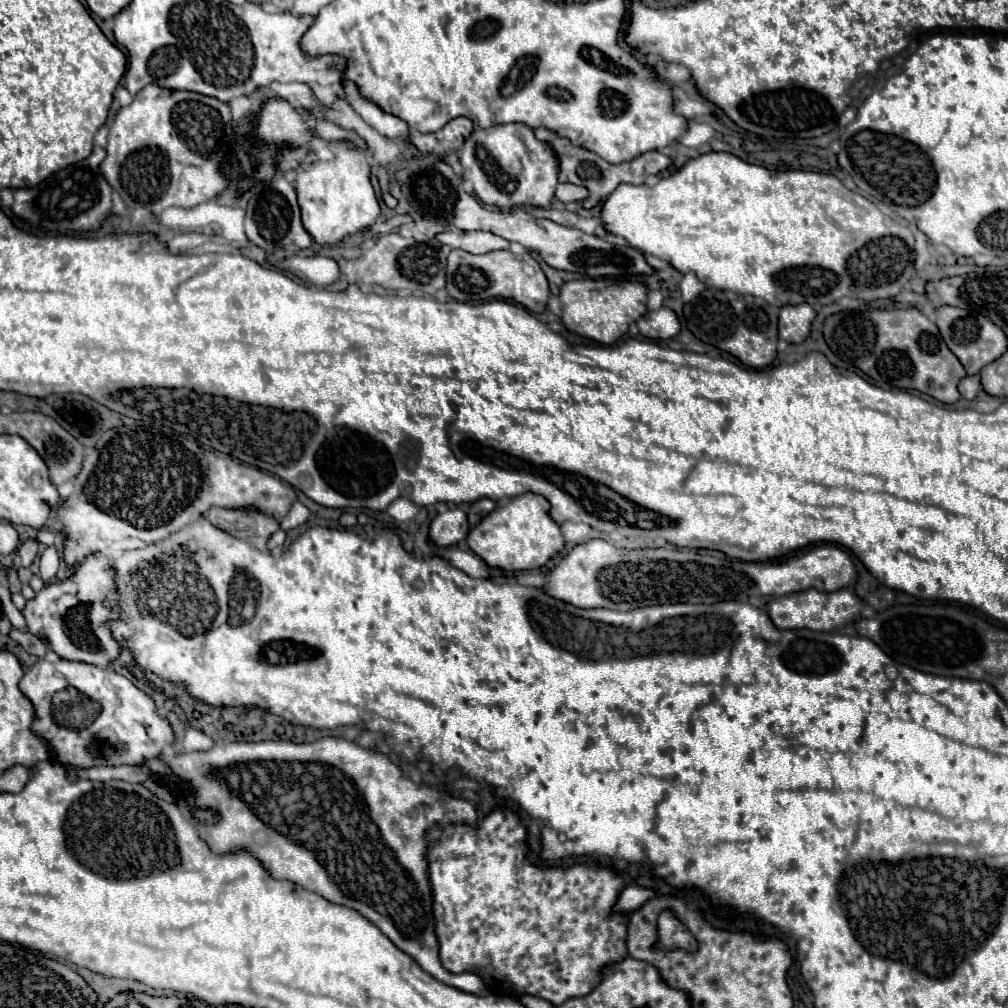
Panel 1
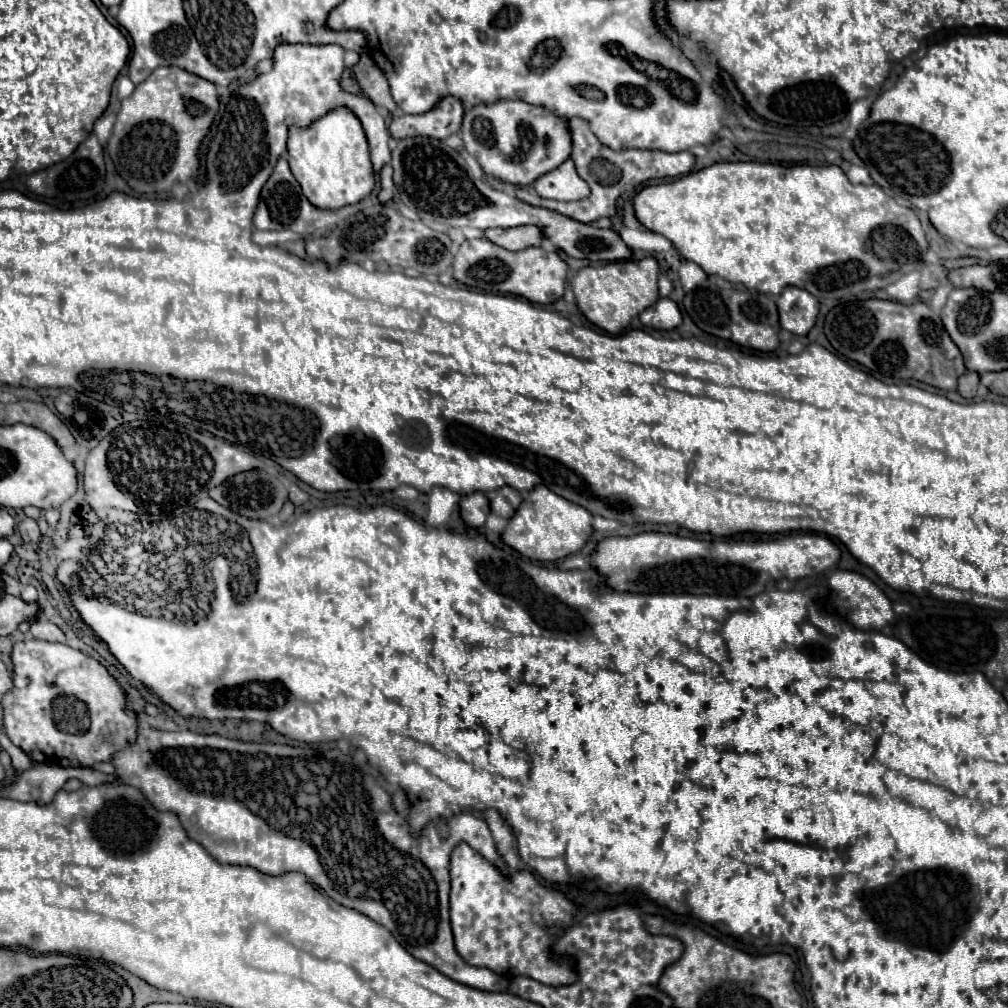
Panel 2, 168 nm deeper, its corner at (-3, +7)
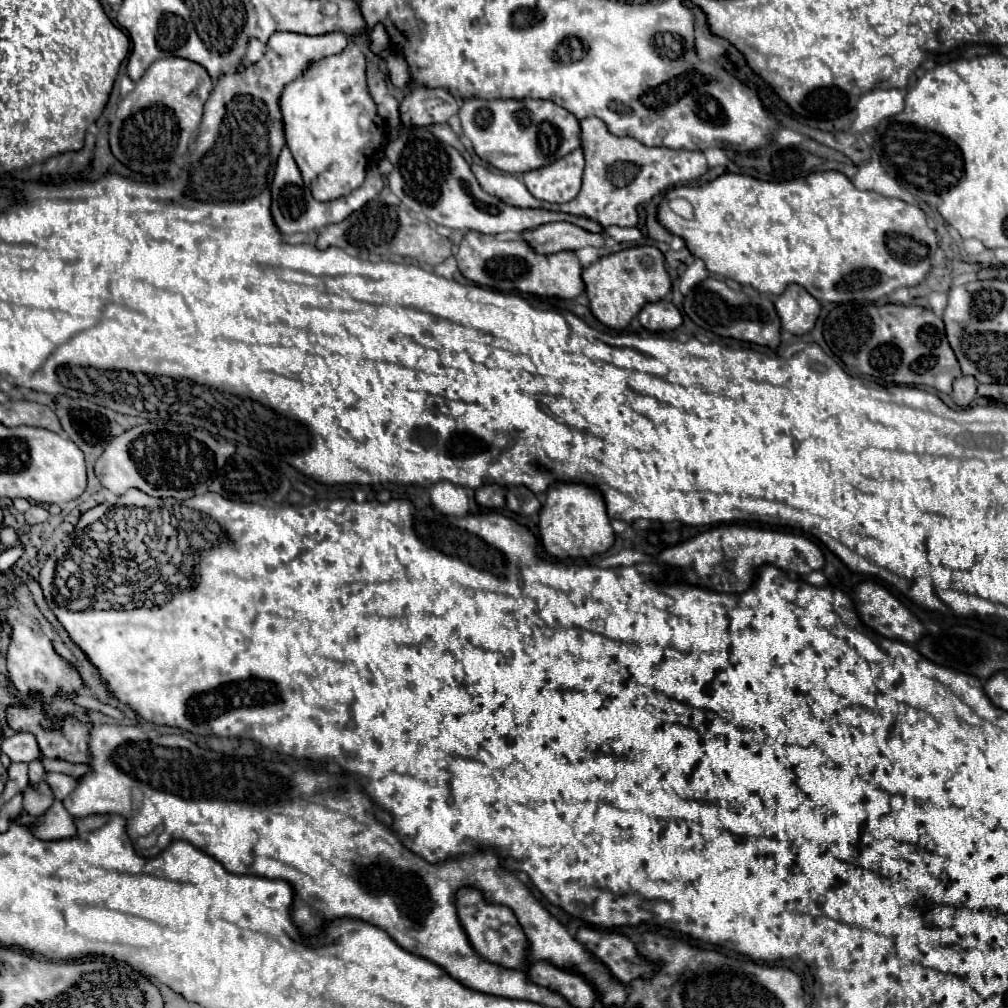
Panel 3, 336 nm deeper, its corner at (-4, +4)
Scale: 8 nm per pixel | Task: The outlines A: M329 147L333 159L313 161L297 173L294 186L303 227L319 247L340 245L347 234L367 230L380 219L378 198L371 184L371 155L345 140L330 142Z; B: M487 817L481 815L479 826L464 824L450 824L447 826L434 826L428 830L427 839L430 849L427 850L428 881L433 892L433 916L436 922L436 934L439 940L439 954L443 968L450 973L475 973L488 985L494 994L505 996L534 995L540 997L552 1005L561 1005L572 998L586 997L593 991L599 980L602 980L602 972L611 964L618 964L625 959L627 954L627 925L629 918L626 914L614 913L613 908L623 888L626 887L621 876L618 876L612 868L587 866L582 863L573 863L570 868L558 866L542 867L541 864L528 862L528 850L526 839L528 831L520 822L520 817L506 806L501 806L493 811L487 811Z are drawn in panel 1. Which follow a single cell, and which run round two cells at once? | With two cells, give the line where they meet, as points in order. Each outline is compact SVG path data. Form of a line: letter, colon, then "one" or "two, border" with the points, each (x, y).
A: one
B: one

